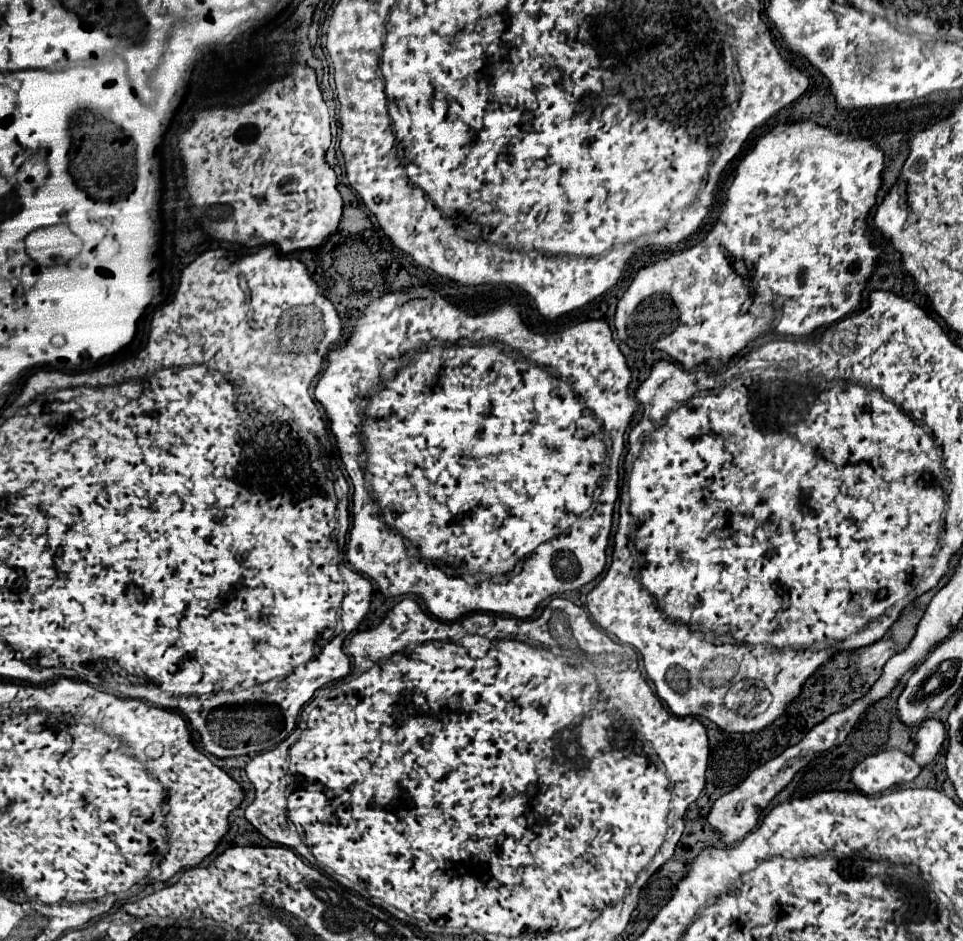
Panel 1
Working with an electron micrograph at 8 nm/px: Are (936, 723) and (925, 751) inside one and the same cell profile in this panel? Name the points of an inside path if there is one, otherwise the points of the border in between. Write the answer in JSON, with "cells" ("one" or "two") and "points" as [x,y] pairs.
{"cells":"one","points":[[930,737]]}

